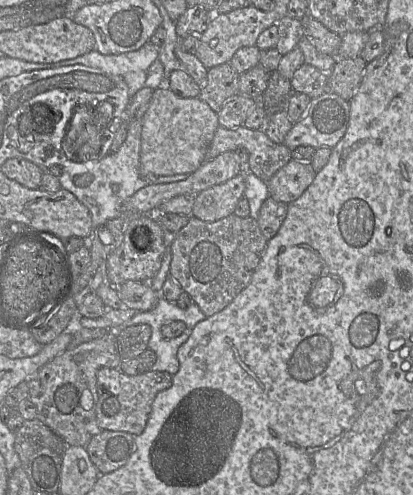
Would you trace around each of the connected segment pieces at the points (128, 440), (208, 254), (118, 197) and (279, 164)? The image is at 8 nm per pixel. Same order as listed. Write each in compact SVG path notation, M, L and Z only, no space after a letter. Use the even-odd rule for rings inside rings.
M102 430L85 448L100 475L108 474L128 462L135 450L135 436L123 431Z
M234 213L214 222L190 216L188 223L175 234L171 245L172 259L169 274L188 293L201 311L210 317L227 307L249 284L263 256L268 240L263 235L257 219L239 217Z
M142 119L132 121L127 129L127 136L121 147L114 153L109 153L101 158L97 158L94 153L94 159L86 162L74 162L69 159L69 154L65 155L65 163L60 164L63 172L59 177L61 187L74 194L89 210L93 228L104 225L108 220L116 218L122 213L122 203L131 197L138 190L148 185L147 180L140 175L140 148L142 135ZM118 184L119 191L113 192L111 185Z
M218 126L207 149L205 161L237 150L248 152L249 171L266 183L292 159L292 150L284 143L273 142L263 129L254 130L245 126L227 129Z

